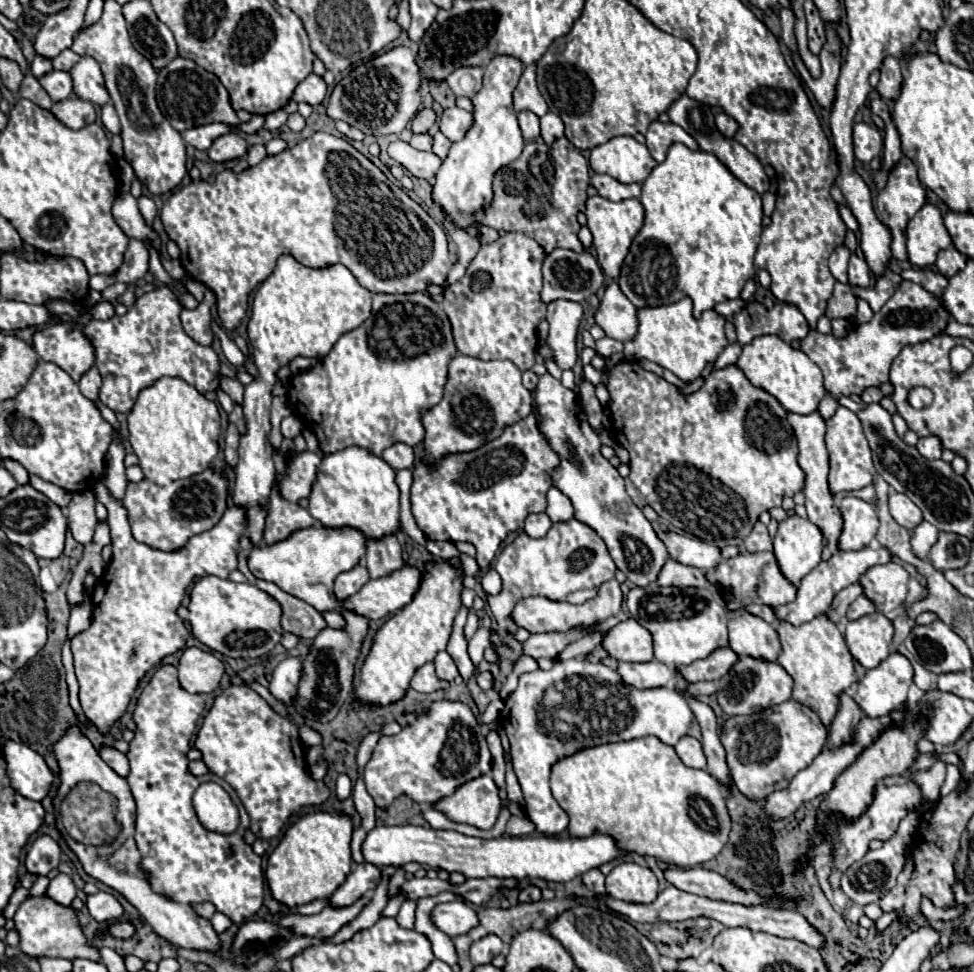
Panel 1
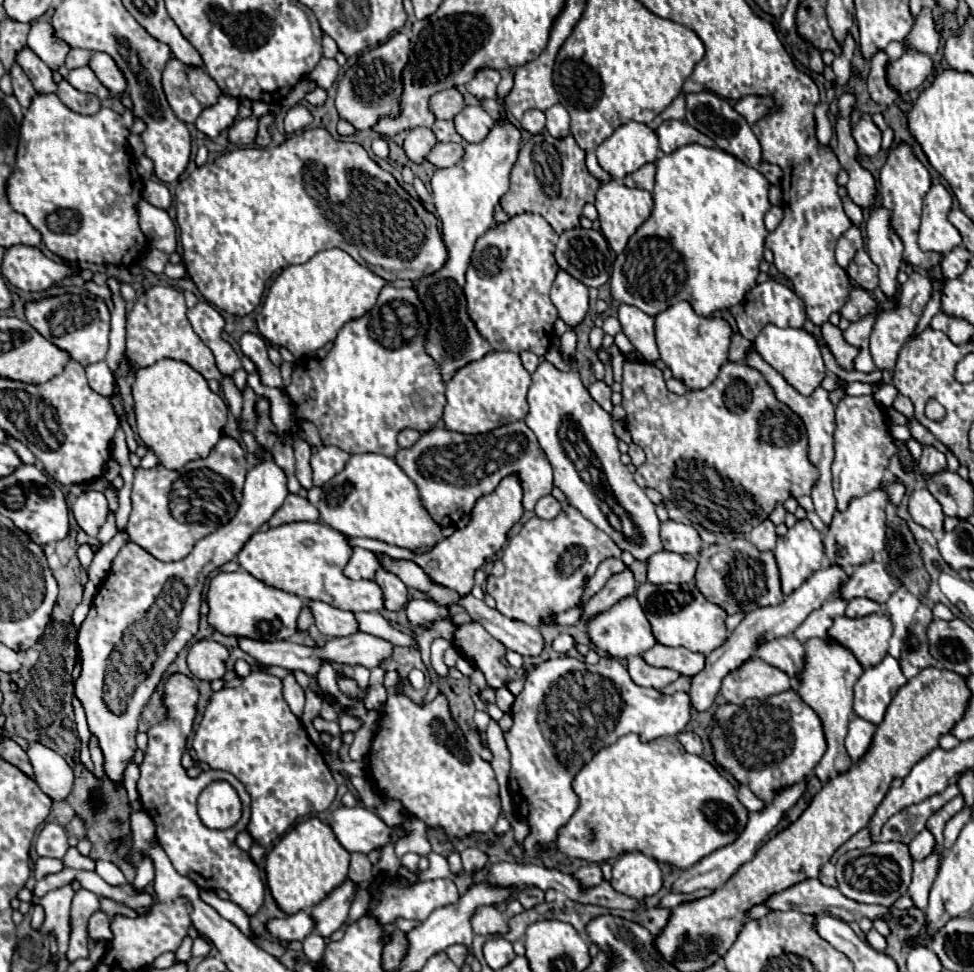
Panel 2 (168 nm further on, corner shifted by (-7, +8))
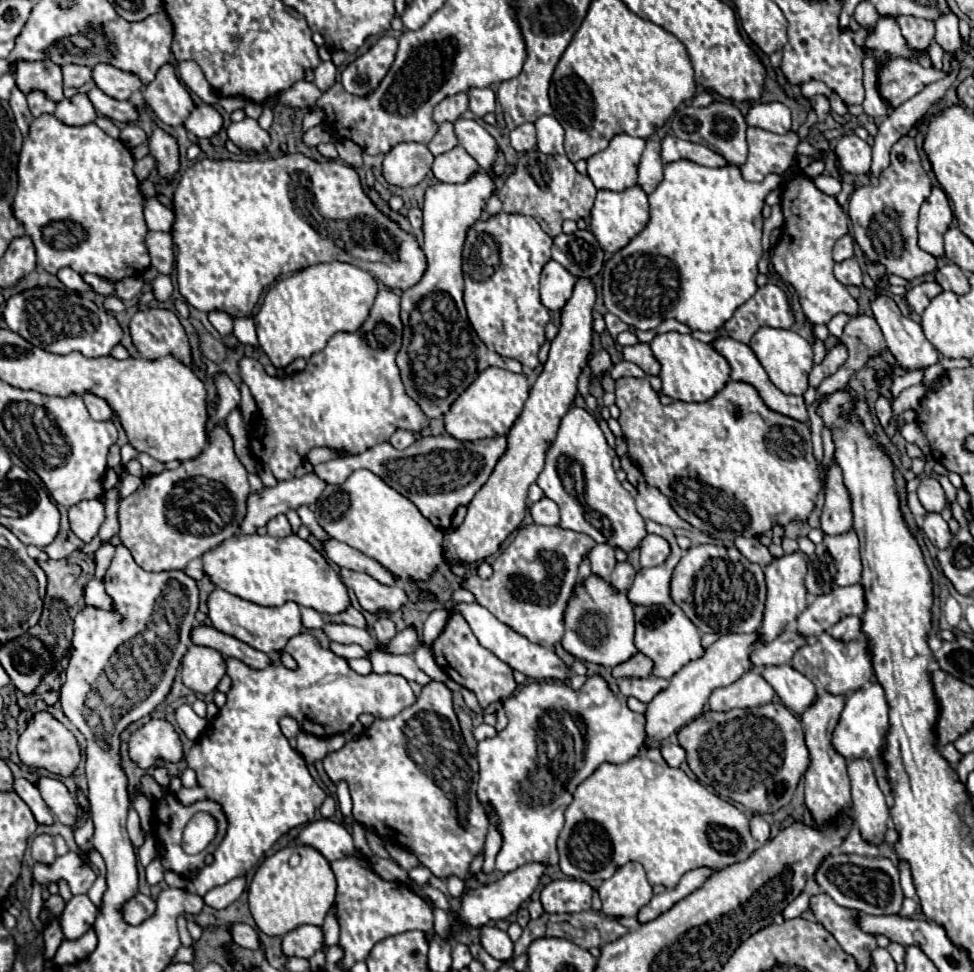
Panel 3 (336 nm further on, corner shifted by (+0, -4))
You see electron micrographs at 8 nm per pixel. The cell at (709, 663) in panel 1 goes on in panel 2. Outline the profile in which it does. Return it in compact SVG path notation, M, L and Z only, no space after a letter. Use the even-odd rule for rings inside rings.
M661 643L653 645L649 651L643 653L645 663L653 667L667 667L681 675L697 675L705 667L705 655L691 653L685 647L665 647Z

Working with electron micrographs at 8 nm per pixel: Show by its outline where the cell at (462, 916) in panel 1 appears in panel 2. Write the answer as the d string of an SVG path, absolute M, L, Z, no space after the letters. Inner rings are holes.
M479 907L471 919L473 931L479 935L505 935L505 917L497 907Z

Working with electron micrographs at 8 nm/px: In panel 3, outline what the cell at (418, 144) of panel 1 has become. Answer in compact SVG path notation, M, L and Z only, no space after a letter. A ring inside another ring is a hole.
M406 141L392 147L384 157L384 177L390 185L414 187L430 171L434 155L422 143Z

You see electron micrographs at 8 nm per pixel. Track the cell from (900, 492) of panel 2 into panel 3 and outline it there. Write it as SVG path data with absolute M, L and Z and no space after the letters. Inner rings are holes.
M915 492L909 493L907 499L908 506L915 517L922 518L924 517L924 515L926 515L927 511L921 505L918 496Z

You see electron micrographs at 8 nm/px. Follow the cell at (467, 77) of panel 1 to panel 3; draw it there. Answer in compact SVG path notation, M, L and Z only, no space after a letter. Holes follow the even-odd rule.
M470 89L468 91L470 99L470 111L478 117L484 117L486 113L494 113L496 107L496 95L492 89Z

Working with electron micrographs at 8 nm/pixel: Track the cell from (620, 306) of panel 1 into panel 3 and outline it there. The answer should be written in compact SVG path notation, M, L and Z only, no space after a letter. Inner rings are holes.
M636 343L632 347L624 347L624 359L636 363L644 373L658 375L658 361L654 359L648 343Z

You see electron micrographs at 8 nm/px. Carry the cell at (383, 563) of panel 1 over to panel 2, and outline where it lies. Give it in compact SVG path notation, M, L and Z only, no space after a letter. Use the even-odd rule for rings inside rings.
M379 569L377 577L375 577L377 585L383 591L383 599L385 599L385 609L387 611L403 611L407 599L407 585L393 573Z

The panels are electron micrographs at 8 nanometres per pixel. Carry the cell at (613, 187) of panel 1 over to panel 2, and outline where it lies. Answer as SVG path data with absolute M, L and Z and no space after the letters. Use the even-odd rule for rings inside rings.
M647 163L645 167L641 167L641 169L637 169L635 173L627 175L627 177L623 179L623 183L625 183L627 187L639 187L639 189L653 191L653 185L655 185L655 171L657 171L655 163Z

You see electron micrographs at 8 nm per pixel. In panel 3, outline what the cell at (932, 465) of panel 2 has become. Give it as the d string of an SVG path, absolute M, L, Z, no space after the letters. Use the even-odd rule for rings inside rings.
M922 477L918 485L918 499L926 511L940 513L946 507L946 495L942 485L932 477Z

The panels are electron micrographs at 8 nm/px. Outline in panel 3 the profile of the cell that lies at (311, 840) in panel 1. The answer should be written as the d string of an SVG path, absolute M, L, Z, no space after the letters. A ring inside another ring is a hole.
M294 845L276 851L266 857L258 867L250 891L250 913L258 925L258 929L270 937L286 935L288 931L300 925L322 925L328 909L336 899L336 877L330 869L330 863L324 855L310 845ZM292 855L298 857L298 863L292 865Z

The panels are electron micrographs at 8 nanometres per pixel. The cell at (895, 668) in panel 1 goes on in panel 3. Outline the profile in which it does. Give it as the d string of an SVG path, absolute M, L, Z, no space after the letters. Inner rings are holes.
M872 681L868 683L868 687L862 687L848 695L846 707L842 711L842 719L838 721L838 727L834 729L834 747L846 759L856 759L858 755L866 755L868 759L874 759L880 755L880 747L884 743L888 725L890 725L888 703L884 697L884 689L878 681Z

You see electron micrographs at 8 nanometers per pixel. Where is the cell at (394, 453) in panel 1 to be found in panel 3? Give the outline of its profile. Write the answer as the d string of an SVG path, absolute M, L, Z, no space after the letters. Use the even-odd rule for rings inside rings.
M396 431L396 433L390 437L390 445L396 447L396 449L406 449L406 447L410 447L414 441L416 441L416 437L414 437L412 433L408 433L408 431Z

